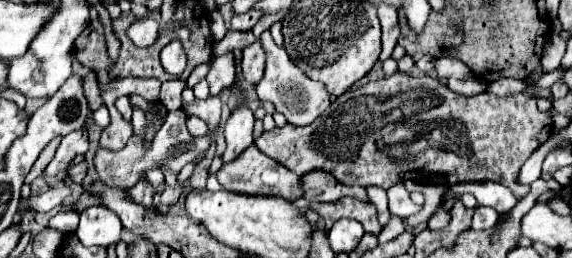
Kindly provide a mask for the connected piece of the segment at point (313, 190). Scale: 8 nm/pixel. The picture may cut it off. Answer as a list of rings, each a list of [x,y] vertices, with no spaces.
[[[311,170],[301,176],[303,198],[307,202],[337,202],[343,196],[369,200],[363,186],[347,186],[323,170]]]

